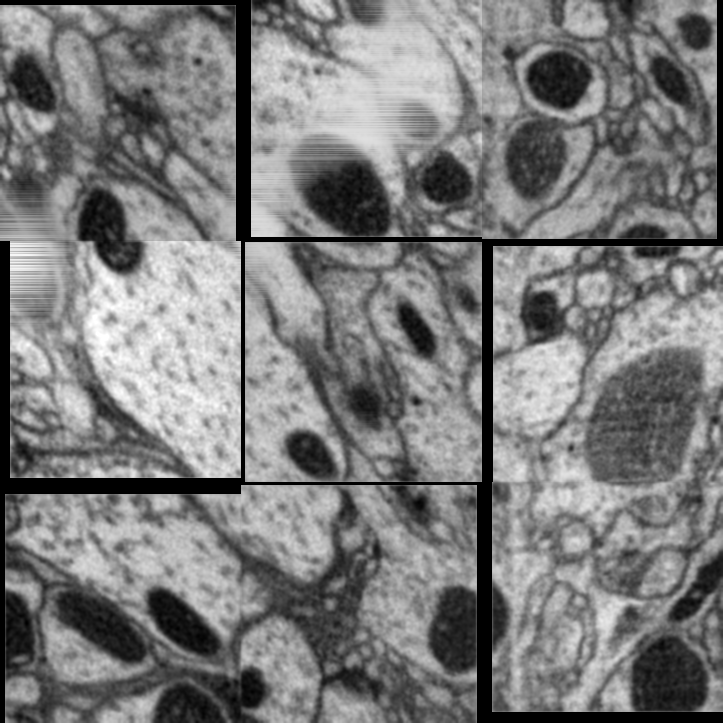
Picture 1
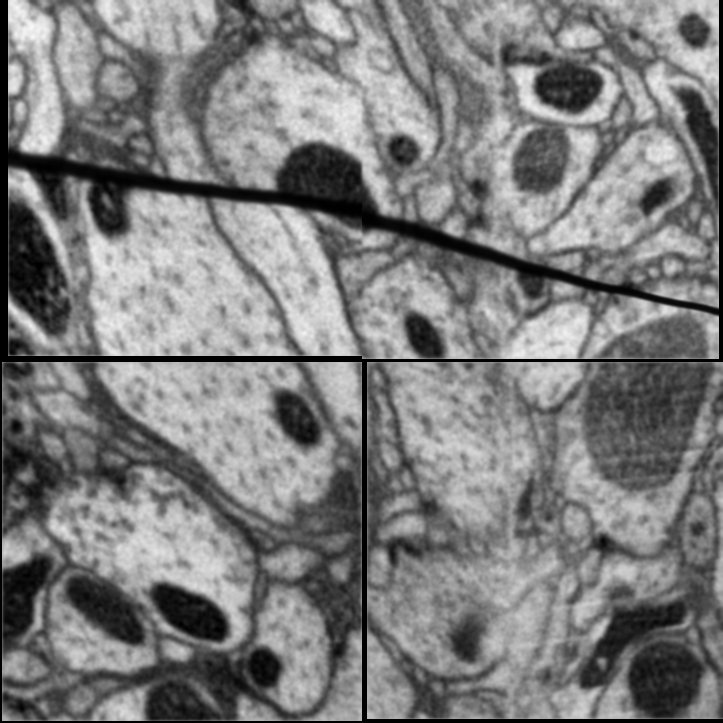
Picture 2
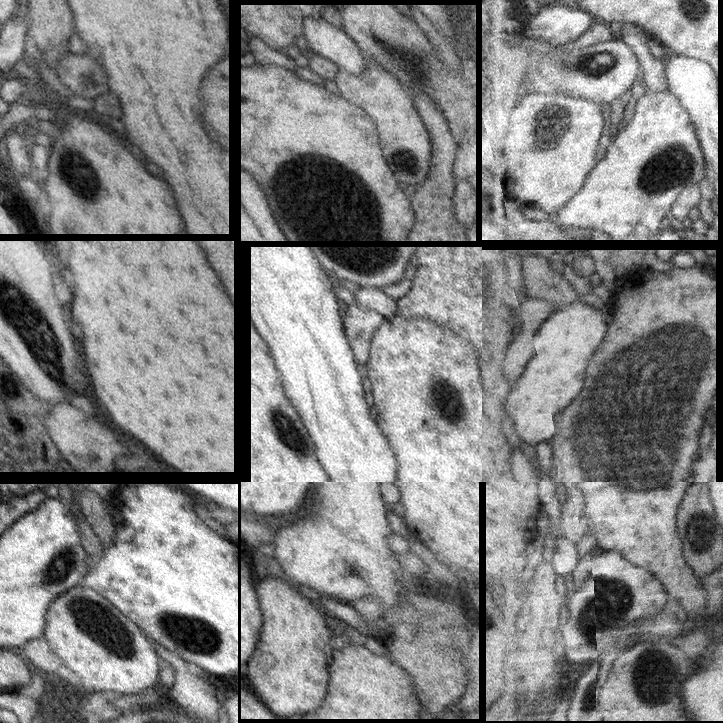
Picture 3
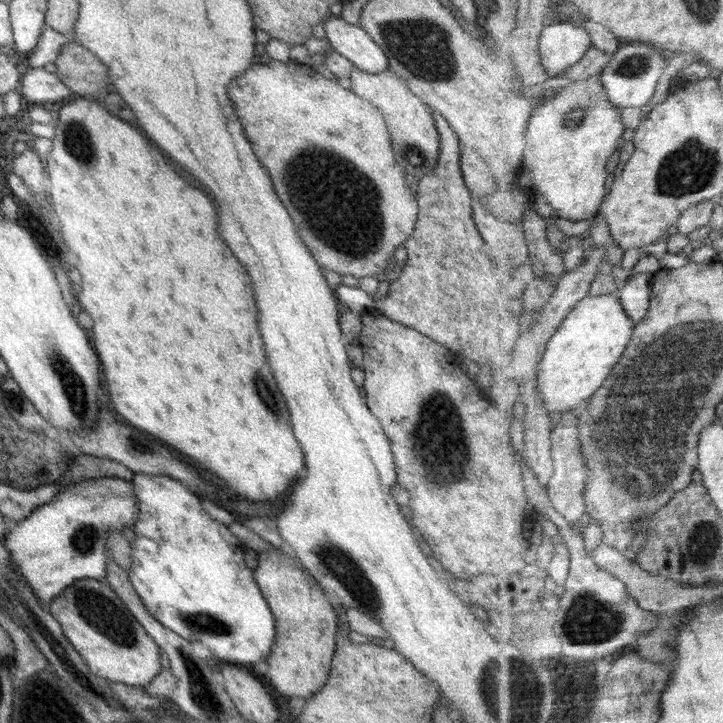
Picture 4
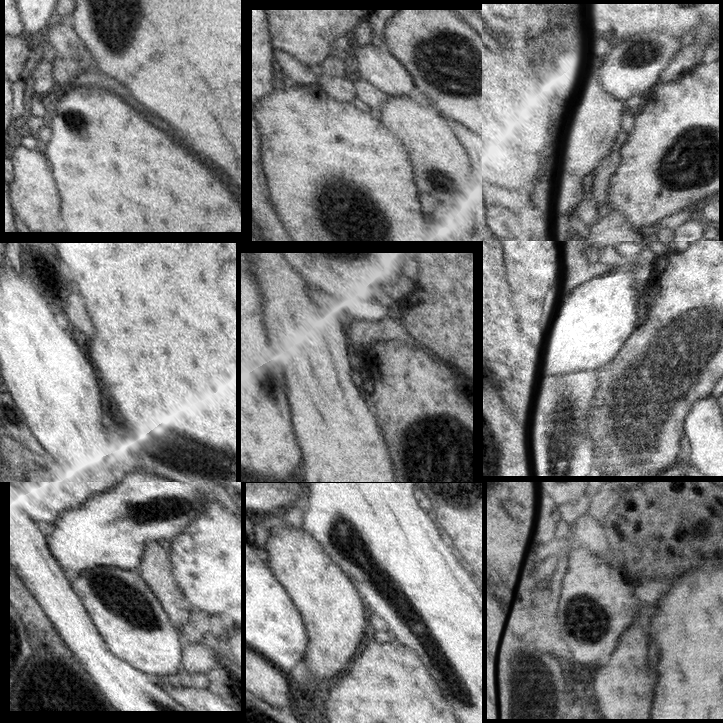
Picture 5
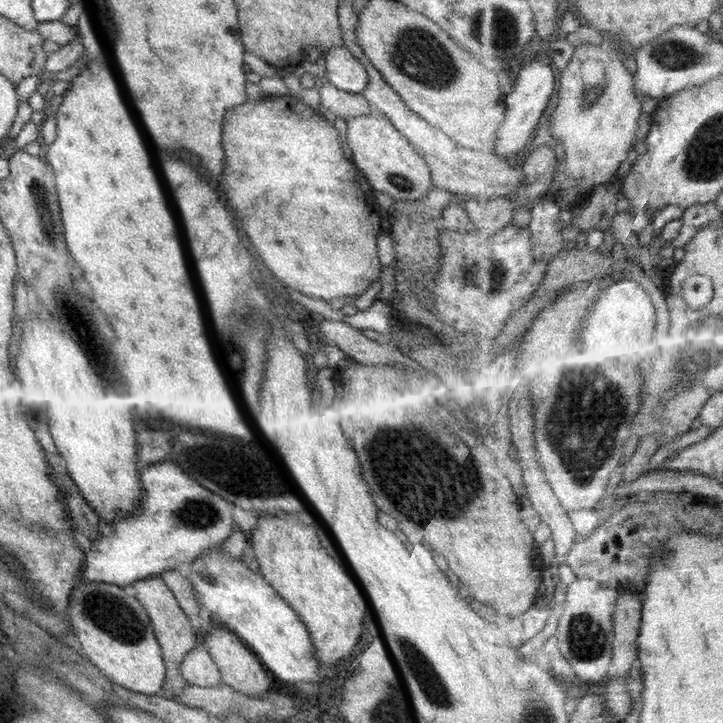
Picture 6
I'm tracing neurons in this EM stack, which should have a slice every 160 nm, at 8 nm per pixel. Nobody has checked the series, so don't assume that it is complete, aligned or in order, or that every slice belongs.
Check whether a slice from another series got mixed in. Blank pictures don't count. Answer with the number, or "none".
none

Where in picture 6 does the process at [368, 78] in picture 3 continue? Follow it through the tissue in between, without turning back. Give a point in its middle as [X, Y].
[391, 167]

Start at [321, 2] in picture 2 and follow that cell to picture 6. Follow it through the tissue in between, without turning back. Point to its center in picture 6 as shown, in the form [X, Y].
[342, 70]

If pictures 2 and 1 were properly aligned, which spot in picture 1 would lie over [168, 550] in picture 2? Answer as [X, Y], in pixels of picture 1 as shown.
[169, 570]

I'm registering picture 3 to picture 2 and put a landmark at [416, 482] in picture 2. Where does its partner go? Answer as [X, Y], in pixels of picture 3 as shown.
[406, 504]

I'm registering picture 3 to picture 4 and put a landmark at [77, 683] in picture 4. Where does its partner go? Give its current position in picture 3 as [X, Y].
[75, 694]

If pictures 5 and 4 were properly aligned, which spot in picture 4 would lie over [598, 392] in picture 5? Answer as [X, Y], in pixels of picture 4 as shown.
[610, 405]

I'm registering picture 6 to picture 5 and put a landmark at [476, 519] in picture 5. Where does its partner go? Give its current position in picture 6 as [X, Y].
[454, 520]

